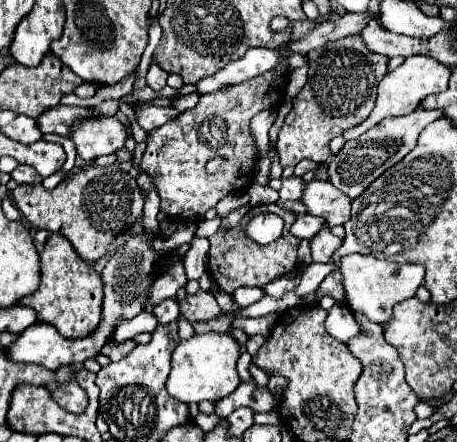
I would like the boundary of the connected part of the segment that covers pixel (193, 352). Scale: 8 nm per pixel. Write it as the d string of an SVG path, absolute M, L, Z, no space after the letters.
M194 333L190 339L176 345L172 353L172 371L166 389L174 399L182 403L200 403L204 399L220 401L240 385L240 377L236 371L238 357L240 345L230 333Z

